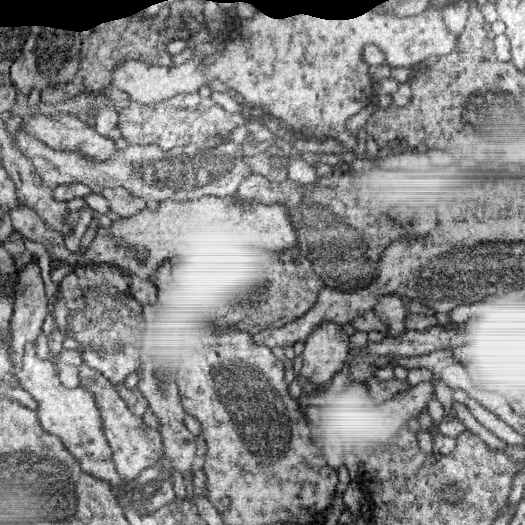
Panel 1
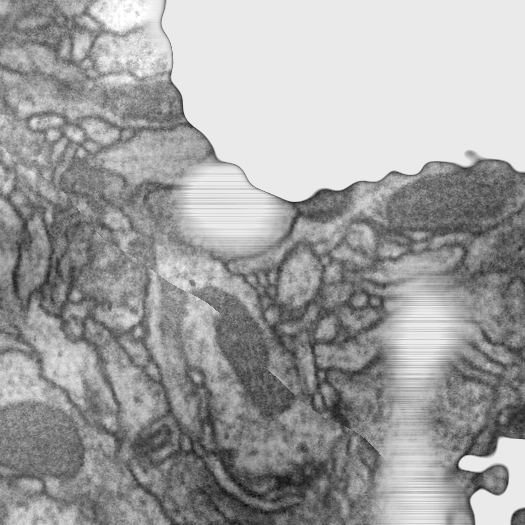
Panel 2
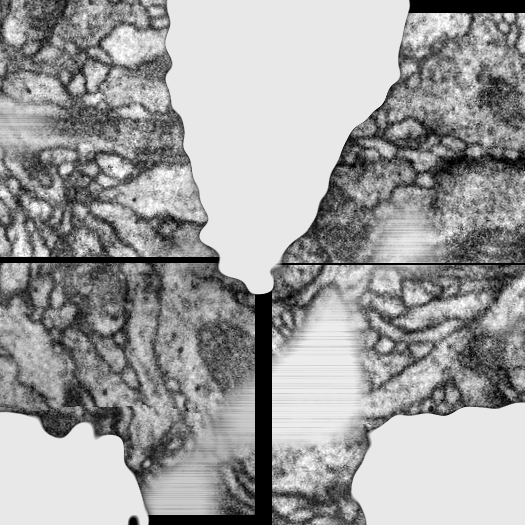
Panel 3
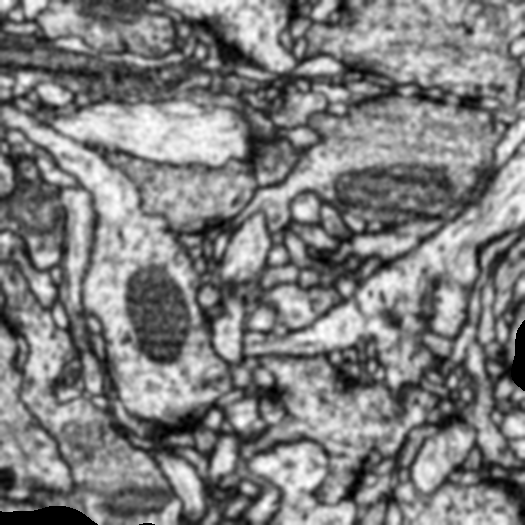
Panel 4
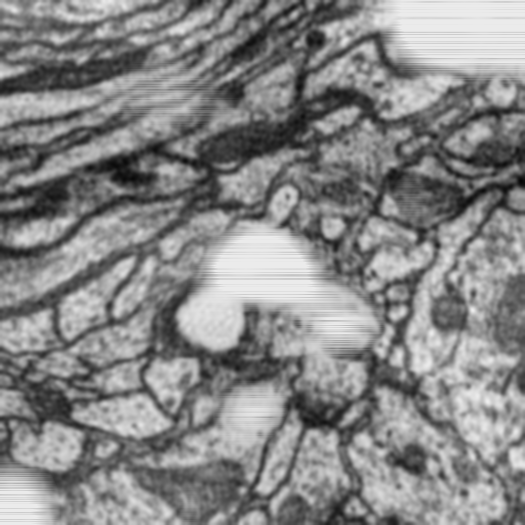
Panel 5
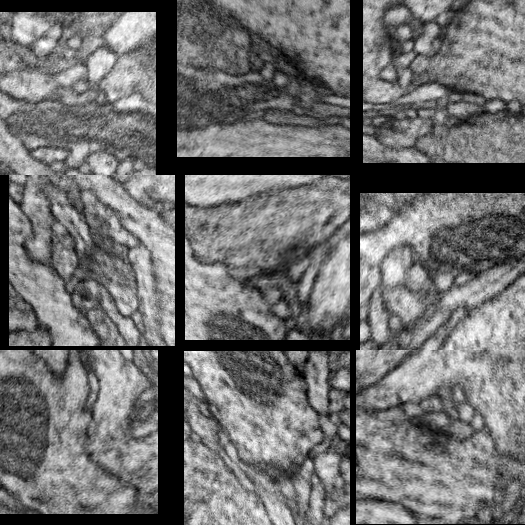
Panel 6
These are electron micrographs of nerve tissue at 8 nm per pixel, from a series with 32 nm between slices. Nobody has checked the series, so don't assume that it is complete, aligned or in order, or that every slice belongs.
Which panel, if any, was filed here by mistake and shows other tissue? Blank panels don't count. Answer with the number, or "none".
5

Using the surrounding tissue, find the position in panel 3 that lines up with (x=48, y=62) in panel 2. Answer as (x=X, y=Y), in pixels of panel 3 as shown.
(x=61, y=94)

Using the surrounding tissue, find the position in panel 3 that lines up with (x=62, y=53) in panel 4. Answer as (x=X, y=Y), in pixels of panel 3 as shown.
(x=123, y=122)

